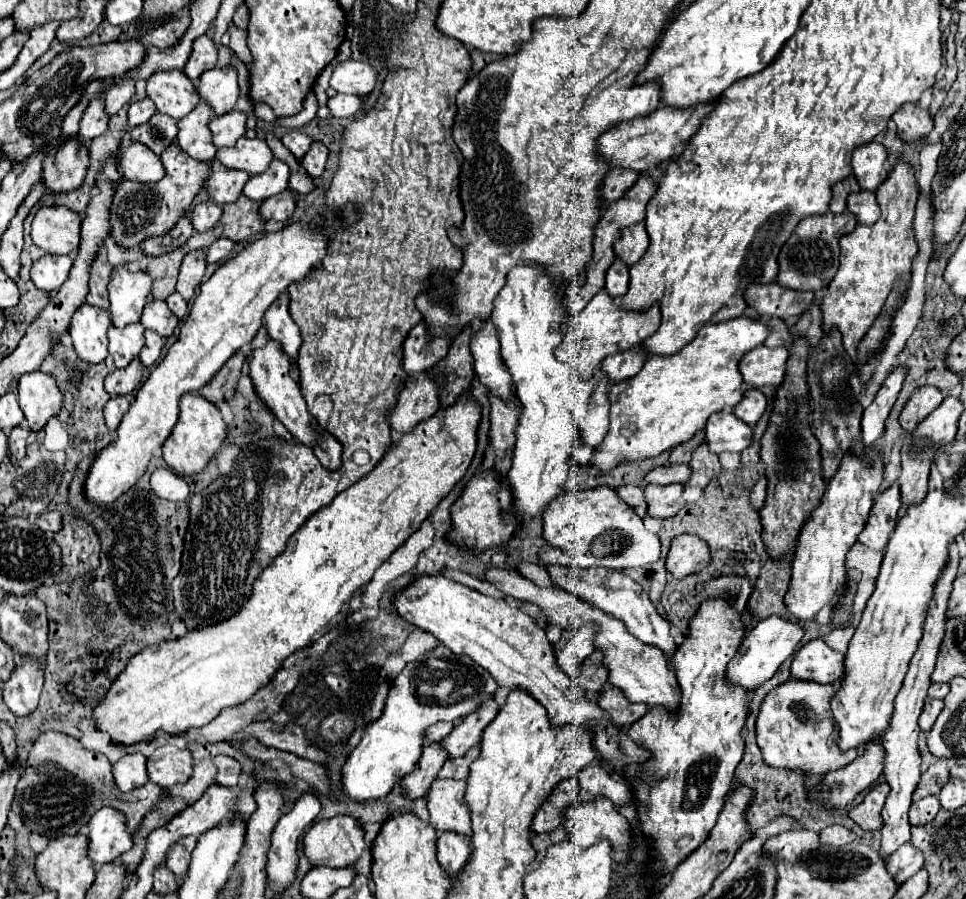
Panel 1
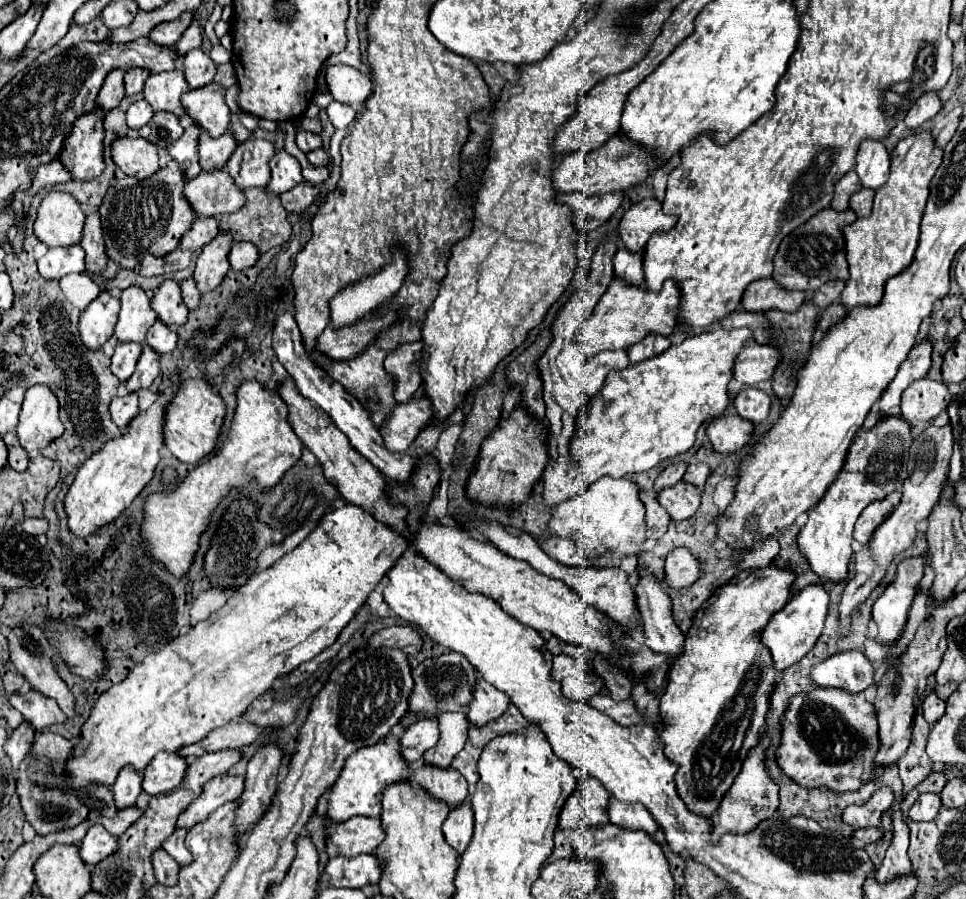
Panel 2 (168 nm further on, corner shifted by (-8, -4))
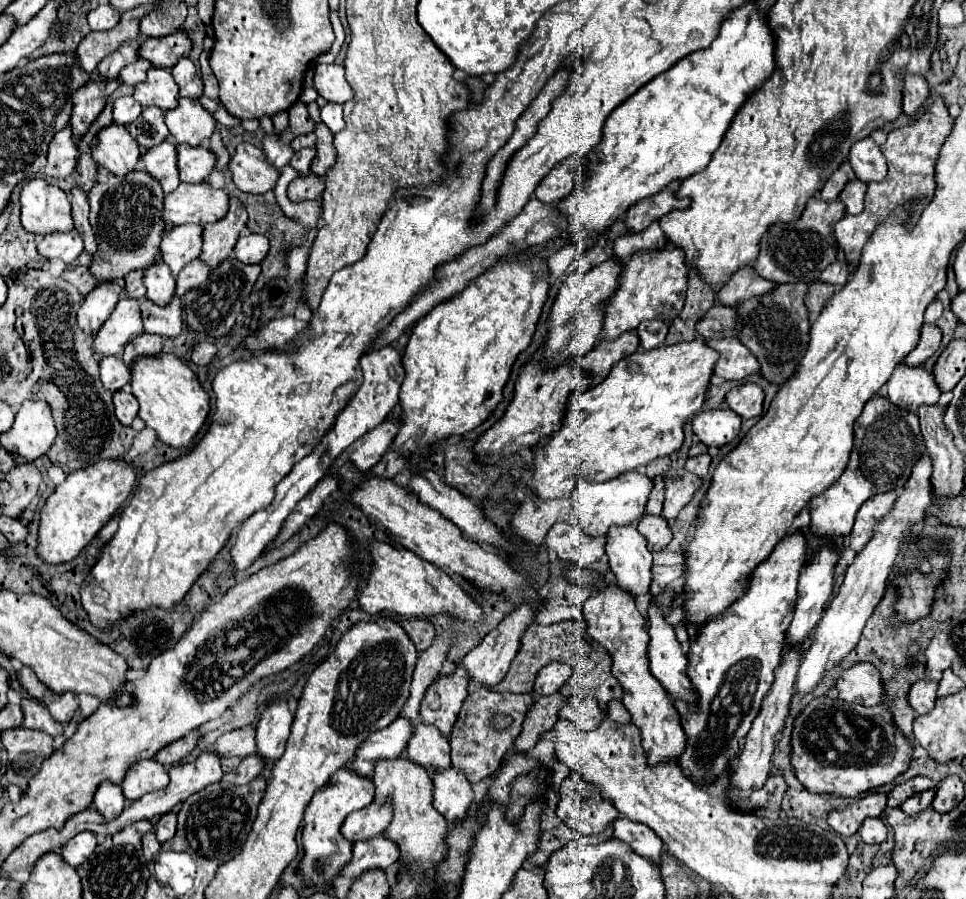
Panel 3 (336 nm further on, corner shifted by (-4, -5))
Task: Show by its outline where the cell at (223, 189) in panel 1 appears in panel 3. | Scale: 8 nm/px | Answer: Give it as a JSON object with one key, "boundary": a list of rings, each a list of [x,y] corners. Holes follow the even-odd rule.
{"boundary":[[[180,183],[174,193],[164,199],[164,221],[172,225],[184,223],[216,223],[228,211],[228,195],[224,189],[214,189],[210,183]]]}

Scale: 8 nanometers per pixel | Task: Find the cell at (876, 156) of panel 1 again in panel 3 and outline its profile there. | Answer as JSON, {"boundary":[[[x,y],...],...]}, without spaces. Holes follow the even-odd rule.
{"boundary":[[[864,137],[852,145],[850,165],[856,173],[856,177],[864,183],[882,181],[886,177],[884,155],[882,155],[880,147],[870,137]]]}

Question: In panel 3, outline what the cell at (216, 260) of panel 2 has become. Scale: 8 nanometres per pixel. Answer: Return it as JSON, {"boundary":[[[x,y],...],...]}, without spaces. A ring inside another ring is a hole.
{"boundary":[[[230,197],[230,209],[226,217],[204,227],[204,247],[200,253],[200,261],[210,269],[216,269],[224,259],[228,259],[234,251],[240,231],[244,231],[246,227],[246,221],[248,213],[244,205],[236,197]]]}

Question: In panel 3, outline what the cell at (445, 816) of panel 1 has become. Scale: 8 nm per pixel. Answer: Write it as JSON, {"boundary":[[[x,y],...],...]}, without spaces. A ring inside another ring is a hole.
{"boundary":[[[416,725],[418,729],[410,739],[406,757],[430,773],[450,769],[450,743],[432,725]]]}

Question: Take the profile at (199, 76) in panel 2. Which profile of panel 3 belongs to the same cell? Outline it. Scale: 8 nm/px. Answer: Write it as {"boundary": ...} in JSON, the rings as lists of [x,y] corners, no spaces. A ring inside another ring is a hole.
{"boundary":[[[188,57],[180,59],[172,67],[172,75],[174,75],[176,83],[180,85],[180,97],[198,99],[202,95],[202,79],[200,79],[200,75],[196,71],[196,65]]]}

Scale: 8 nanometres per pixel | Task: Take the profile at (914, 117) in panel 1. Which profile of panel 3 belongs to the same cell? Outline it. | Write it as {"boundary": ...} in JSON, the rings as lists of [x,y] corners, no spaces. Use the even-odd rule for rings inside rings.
{"boundary":[[[906,77],[906,91],[904,91],[904,113],[914,117],[916,111],[928,101],[930,89],[924,77]]]}

